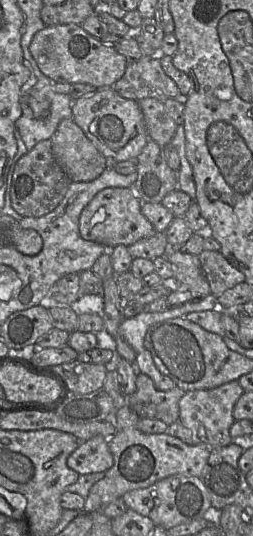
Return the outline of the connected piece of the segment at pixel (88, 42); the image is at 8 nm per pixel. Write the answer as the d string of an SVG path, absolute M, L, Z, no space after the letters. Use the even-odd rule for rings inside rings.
M77 24L45 26L33 36L29 51L41 72L56 83L111 88L124 75L127 67L125 57L114 47L103 43Z

